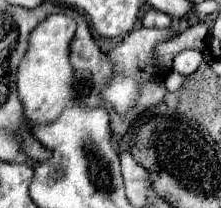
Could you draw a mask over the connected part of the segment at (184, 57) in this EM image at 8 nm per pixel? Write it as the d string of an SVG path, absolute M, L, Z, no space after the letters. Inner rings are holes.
M183 50L183 52L179 52L175 56L173 70L183 74L183 76L189 76L189 74L193 74L199 68L201 62L203 62L203 54L201 52L197 52L197 50Z

